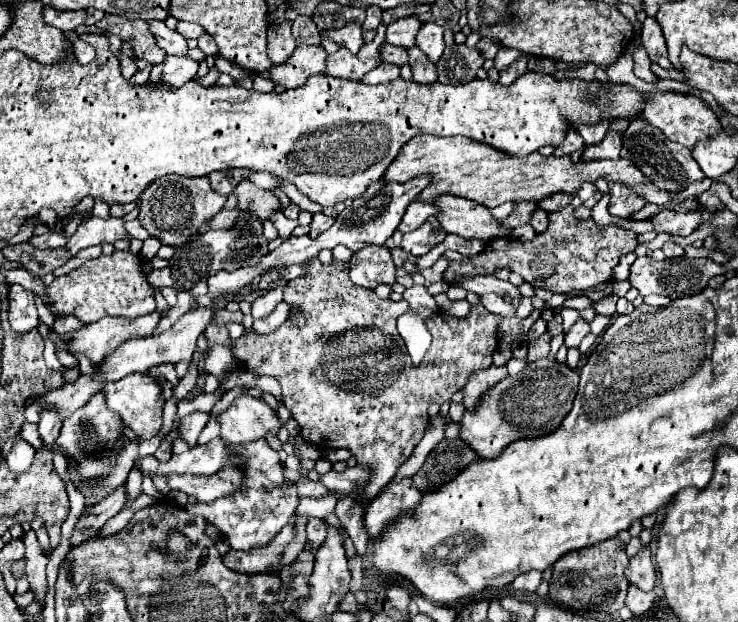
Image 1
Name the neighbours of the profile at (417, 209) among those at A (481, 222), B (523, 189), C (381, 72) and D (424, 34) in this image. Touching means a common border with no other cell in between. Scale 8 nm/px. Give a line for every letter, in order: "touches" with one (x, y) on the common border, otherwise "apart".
A: touches (437, 208)
B: touches (425, 201)
C: apart
D: apart

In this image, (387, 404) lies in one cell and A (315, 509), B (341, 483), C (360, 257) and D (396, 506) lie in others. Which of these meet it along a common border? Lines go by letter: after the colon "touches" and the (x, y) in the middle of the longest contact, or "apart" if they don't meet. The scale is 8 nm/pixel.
A: apart
B: touches (367, 477)
C: touches (354, 282)
D: touches (380, 491)

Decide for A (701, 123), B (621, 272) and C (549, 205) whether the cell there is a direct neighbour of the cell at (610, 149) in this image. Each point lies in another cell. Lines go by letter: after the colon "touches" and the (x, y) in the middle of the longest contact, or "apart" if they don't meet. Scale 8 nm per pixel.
A: apart
B: apart
C: apart

